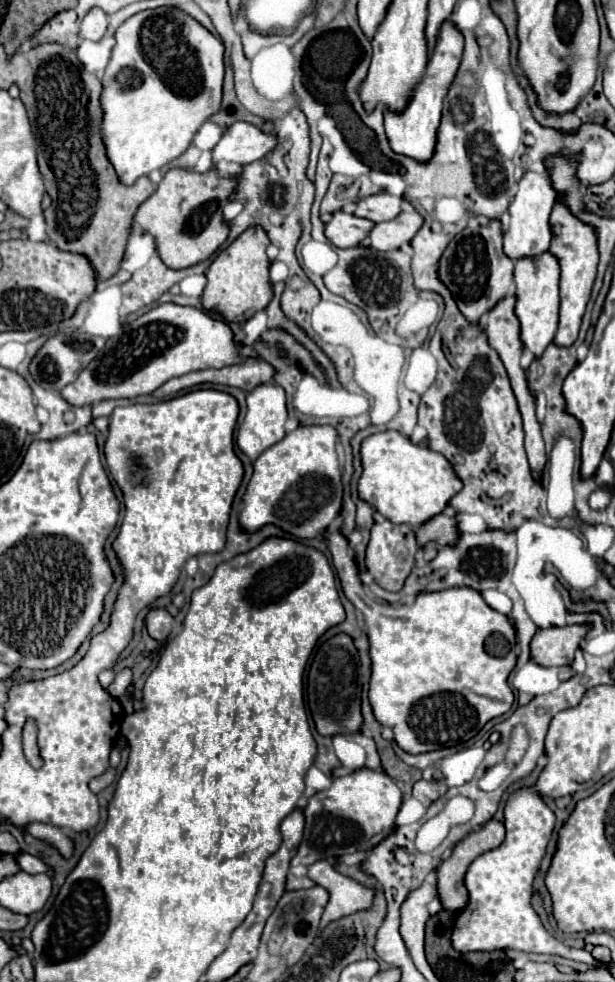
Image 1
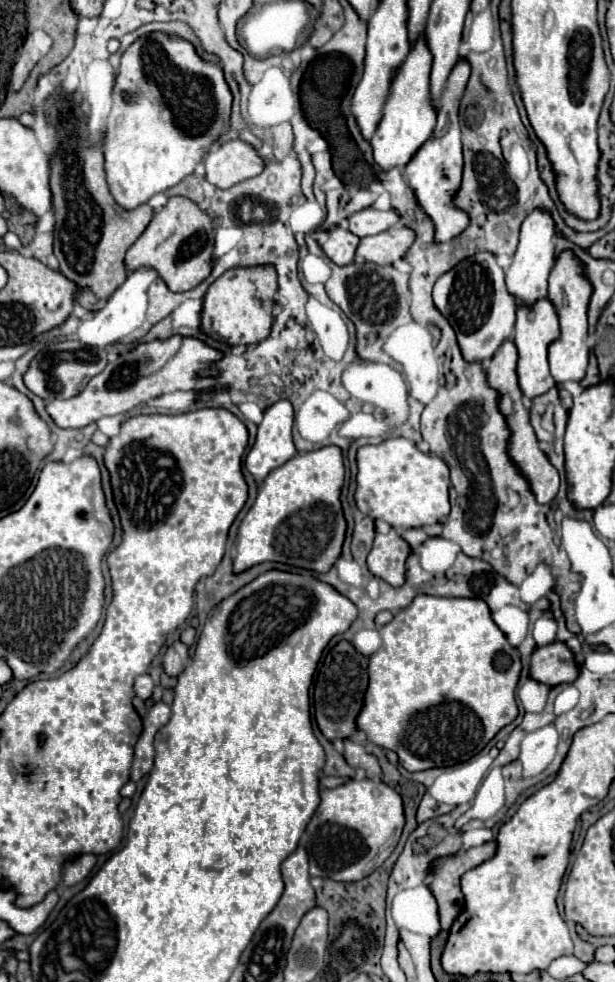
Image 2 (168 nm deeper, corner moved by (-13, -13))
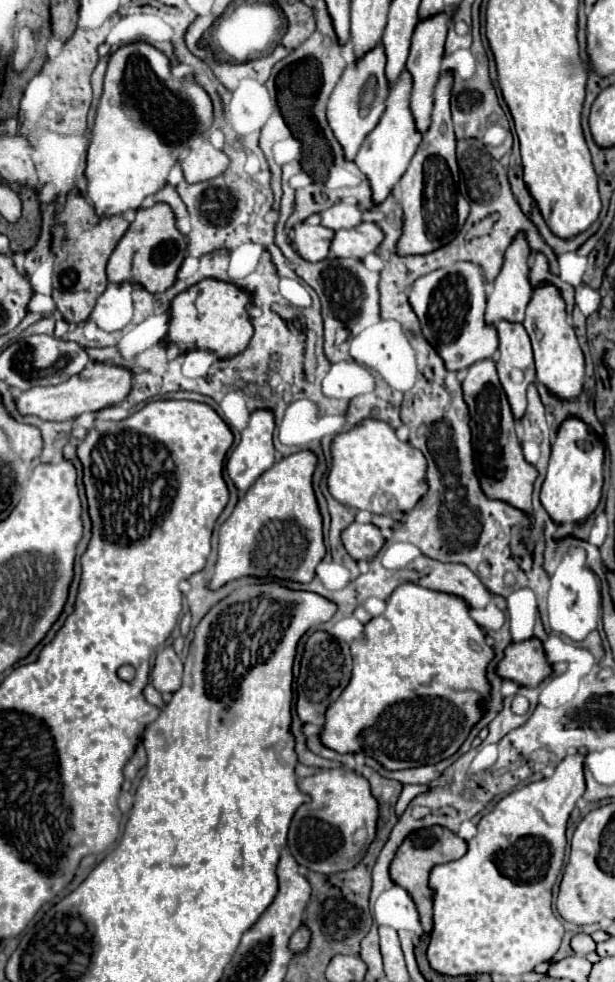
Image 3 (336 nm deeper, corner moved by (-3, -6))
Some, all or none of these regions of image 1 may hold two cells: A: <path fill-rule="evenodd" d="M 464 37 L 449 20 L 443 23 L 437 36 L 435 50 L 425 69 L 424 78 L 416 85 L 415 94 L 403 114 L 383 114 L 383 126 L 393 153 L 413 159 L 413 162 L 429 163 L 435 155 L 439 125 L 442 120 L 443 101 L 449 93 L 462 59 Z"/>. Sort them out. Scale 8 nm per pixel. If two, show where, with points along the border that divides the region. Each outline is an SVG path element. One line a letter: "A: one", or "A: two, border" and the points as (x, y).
A: one

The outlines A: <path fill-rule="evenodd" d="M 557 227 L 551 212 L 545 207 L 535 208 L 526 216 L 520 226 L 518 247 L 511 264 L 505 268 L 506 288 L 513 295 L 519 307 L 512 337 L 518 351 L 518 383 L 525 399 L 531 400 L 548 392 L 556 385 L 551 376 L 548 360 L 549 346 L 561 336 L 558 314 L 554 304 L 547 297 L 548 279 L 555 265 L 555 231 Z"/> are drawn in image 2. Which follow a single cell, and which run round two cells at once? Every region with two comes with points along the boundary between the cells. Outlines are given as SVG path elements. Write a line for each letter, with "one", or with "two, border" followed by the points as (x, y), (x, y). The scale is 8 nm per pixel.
A: two, border (546, 296), (537, 299), (530, 305), (519, 306)

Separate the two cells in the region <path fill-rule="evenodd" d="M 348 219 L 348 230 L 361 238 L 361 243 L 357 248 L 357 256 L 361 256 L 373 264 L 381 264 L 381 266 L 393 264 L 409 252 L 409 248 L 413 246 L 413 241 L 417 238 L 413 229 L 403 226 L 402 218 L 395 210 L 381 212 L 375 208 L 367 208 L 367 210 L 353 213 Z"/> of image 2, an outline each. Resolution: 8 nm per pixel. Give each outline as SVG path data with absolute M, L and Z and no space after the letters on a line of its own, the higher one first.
M367 208L367 210L353 213L348 219L348 230L359 238L385 232L385 230L389 230L392 226L402 222L401 216L395 210L381 212L375 208Z
M400 222L385 232L361 238L361 243L357 248L357 256L365 258L367 262L381 264L381 266L393 264L403 258L417 238L413 229L403 225Z

